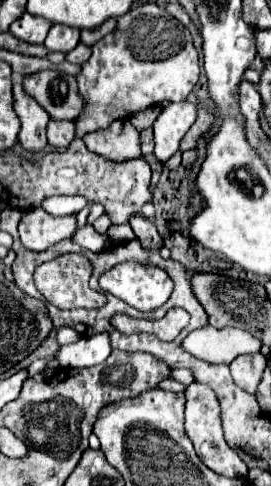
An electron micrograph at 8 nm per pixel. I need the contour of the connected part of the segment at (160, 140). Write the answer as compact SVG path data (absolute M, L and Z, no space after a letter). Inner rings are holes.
M188 100L178 104L168 104L158 120L154 122L154 154L160 162L166 162L172 154L178 152L180 140L190 130L196 120L196 106Z

